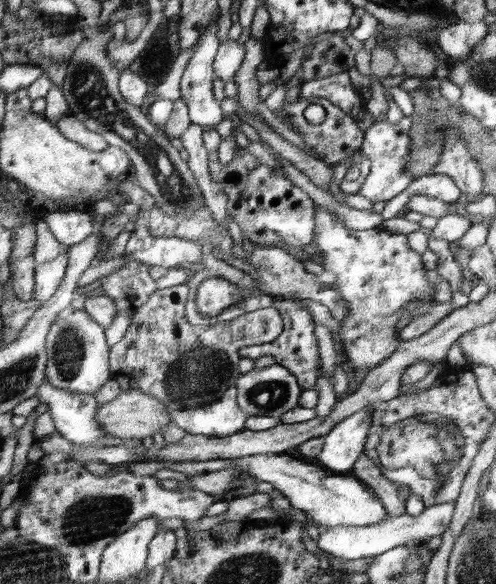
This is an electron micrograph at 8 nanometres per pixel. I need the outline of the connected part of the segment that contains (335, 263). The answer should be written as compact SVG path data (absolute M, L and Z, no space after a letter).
M323 206L315 207L317 207L315 240L311 243L315 242L323 254L323 263L321 263L323 270L329 270L336 275L334 284L330 286L335 291L339 291L349 307L349 316L345 320L339 320L341 328L335 334L339 358L342 362L347 362L353 368L353 372L361 369L367 369L369 372L381 361L390 357L401 345L397 330L391 328L397 324L397 320L401 320L401 309L411 300L432 300L433 294L437 292L437 283L433 284L427 280L427 270L421 262L421 256L407 246L407 235L389 234L389 232L383 232L383 228L348 230L333 212L329 212Z

